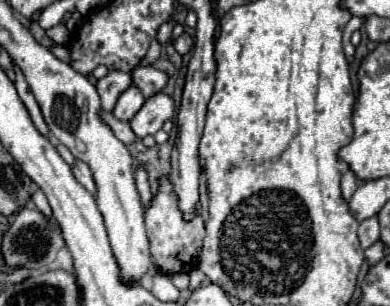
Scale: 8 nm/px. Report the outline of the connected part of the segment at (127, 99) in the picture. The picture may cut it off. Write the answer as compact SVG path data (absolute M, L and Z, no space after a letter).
M130 86L128 90L124 90L114 106L114 116L120 120L130 120L144 104L144 96L136 86Z

